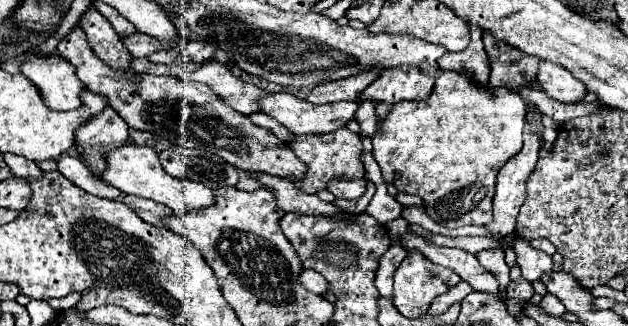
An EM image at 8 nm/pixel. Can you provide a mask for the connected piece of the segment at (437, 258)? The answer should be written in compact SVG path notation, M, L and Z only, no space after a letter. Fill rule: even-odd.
M417 234L403 236L401 238L401 244L405 246L405 250L419 250L431 262L441 264L445 268L451 268L473 290L487 292L487 294L493 294L493 296L503 296L503 298L507 296L501 290L497 278L479 264L479 260L475 258L475 254L469 254L465 250L459 250L459 248L443 248L443 246L437 246L433 242L423 240L423 236L417 236Z

